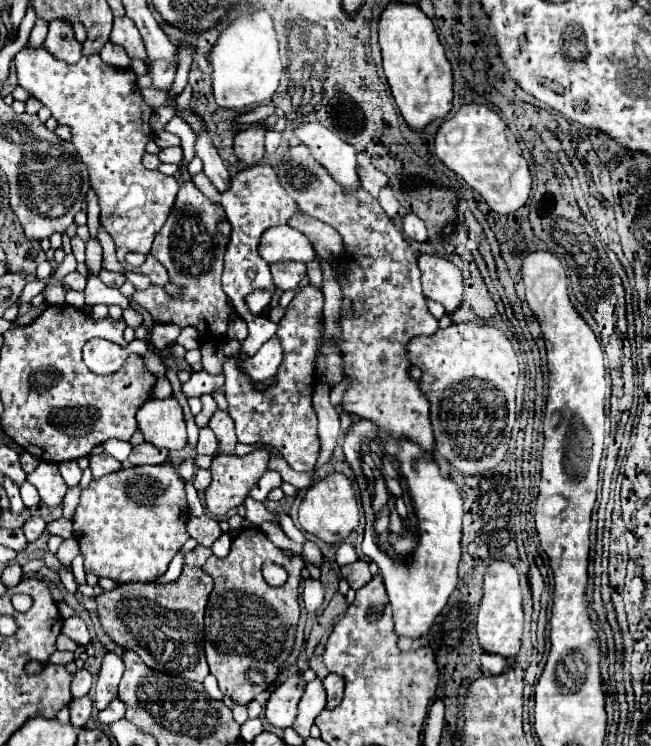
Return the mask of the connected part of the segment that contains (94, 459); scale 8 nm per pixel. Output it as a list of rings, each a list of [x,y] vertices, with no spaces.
[[[91,454],[89,456],[89,468],[93,472],[93,478],[101,478],[105,474],[111,474],[111,472],[117,472],[123,468],[123,464],[119,460],[115,460],[113,456],[109,454]]]

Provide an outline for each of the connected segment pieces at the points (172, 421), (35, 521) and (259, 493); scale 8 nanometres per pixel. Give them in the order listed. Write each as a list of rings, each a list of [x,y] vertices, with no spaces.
[[[175,398],[147,400],[137,410],[137,424],[145,440],[165,450],[181,450],[187,444],[183,410]]]
[[[31,516],[25,524],[23,524],[23,530],[25,530],[25,536],[29,542],[35,542],[43,532],[45,532],[45,520],[41,516]]]
[[[267,470],[265,476],[251,488],[249,498],[257,500],[257,502],[263,502],[263,500],[267,498],[267,494],[269,494],[275,486],[281,486],[281,476],[279,476],[279,472],[275,472],[275,470]]]

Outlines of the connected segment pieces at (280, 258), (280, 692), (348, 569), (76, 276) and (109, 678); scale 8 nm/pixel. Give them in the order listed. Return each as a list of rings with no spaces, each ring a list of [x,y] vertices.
[[[291,226],[269,228],[265,236],[261,236],[259,252],[265,260],[273,260],[273,262],[285,262],[285,260],[309,262],[309,260],[315,260],[317,256],[307,236],[303,236]]]
[[[301,674],[289,676],[283,684],[279,684],[265,706],[267,720],[277,728],[289,728],[297,714],[297,702],[301,700],[303,692],[307,688],[307,682]]]
[[[355,560],[353,564],[347,564],[341,568],[343,578],[347,578],[347,582],[351,584],[351,588],[359,590],[363,588],[369,580],[371,580],[371,570],[369,570],[369,562],[367,560]]]
[[[73,272],[73,274],[67,274],[63,280],[61,280],[63,288],[71,288],[71,290],[83,290],[85,288],[85,278],[79,274],[79,272]]]
[[[105,652],[103,664],[99,670],[99,678],[95,684],[95,706],[97,706],[97,710],[105,708],[117,696],[117,686],[119,686],[121,674],[123,674],[123,660],[113,652]]]

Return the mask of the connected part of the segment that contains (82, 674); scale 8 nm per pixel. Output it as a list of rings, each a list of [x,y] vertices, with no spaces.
[[[81,668],[73,674],[73,682],[71,682],[71,694],[75,698],[81,698],[81,696],[87,696],[89,694],[89,688],[91,688],[91,672],[87,668]]]

